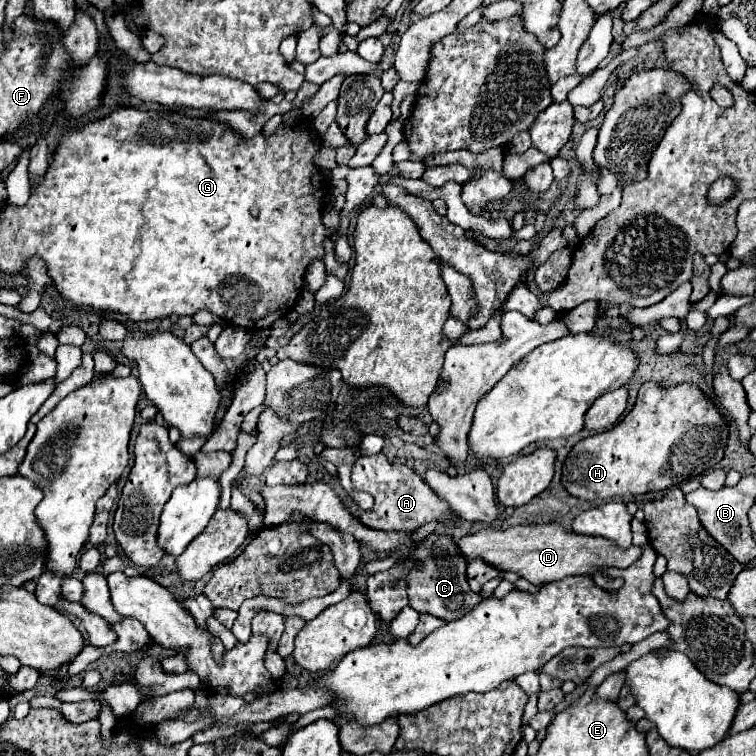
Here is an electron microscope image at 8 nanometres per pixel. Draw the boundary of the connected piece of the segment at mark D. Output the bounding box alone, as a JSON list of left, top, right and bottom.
[457,522,641,584]

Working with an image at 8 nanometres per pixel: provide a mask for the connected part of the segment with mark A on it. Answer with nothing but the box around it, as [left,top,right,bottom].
[343,452,457,530]

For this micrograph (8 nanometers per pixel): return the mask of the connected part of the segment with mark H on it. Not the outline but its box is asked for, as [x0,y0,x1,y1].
[561,382,727,500]

